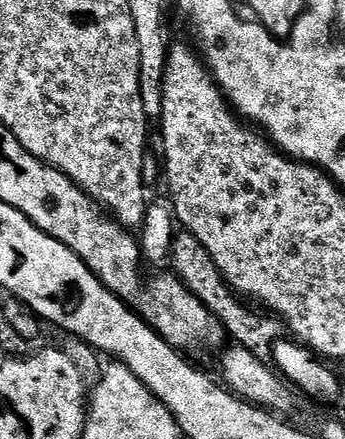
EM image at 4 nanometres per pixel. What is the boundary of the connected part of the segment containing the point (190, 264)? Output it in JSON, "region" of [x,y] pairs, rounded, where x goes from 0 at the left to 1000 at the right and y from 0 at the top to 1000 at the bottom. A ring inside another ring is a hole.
{"region":[[[533,524],[513,531],[499,554],[493,601],[501,604],[501,617],[519,629],[519,636],[542,651],[559,677],[600,702],[626,729],[649,743],[652,752],[667,759],[670,772],[687,779],[701,770],[699,788],[719,795],[739,795],[759,770],[791,774],[809,768],[809,747],[817,747],[809,731],[783,727],[759,729],[754,722],[713,708],[710,697],[681,663],[664,651],[652,631],[597,567],[588,565],[586,551],[577,549],[551,526]]]}

